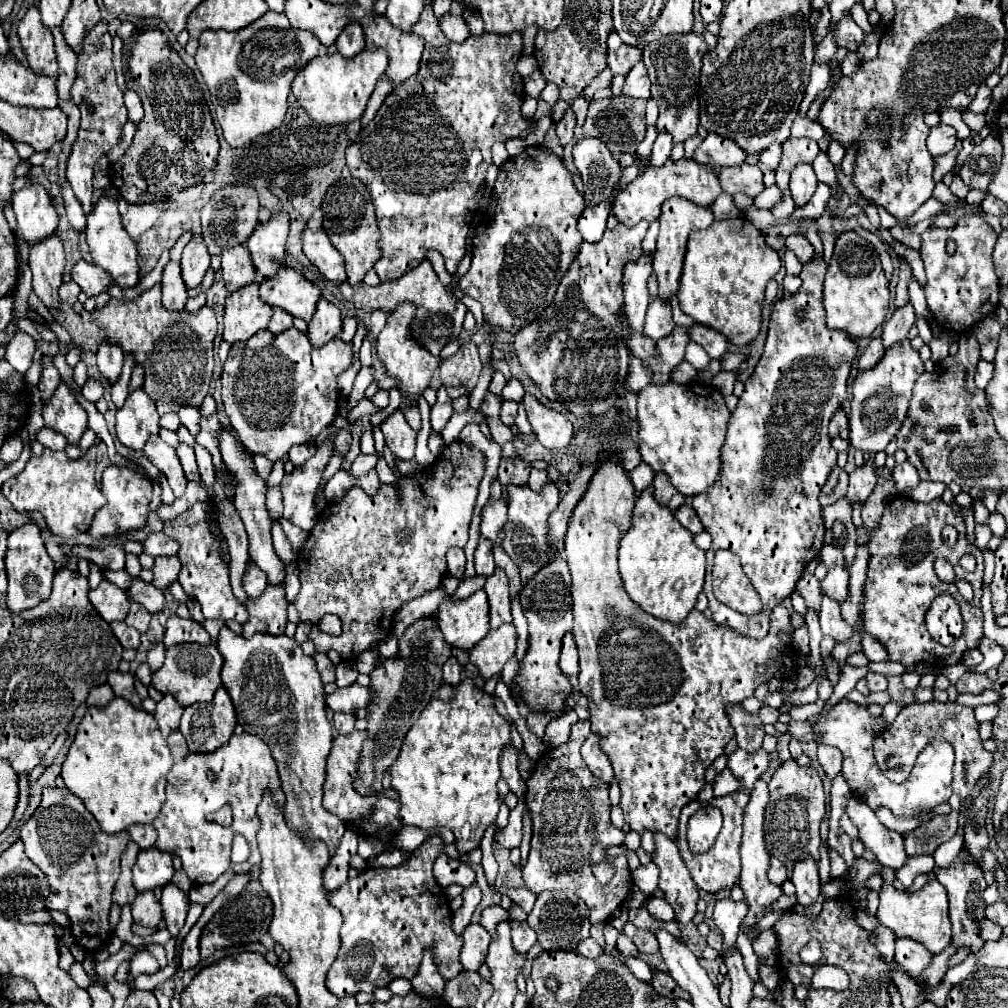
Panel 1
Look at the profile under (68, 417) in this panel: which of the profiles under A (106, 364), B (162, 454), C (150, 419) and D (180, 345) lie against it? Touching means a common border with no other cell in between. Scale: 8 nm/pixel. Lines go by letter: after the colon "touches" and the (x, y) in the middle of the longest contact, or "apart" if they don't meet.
A: apart
B: apart
C: apart
D: apart

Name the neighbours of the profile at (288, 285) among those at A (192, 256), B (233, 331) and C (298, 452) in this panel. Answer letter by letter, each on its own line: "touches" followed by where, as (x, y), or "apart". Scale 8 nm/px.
A: apart
B: touches (262, 299)
C: apart

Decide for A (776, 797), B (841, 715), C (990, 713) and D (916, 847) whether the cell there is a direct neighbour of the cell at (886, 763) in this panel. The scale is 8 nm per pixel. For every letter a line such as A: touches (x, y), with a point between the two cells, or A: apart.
A: apart
B: touches (915, 760)
C: touches (975, 717)
D: touches (958, 794)

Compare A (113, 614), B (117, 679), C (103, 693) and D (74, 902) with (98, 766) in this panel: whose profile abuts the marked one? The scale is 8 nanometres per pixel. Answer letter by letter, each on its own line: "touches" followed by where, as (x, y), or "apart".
A: apart
B: touches (128, 702)
C: touches (100, 707)
D: touches (92, 814)

